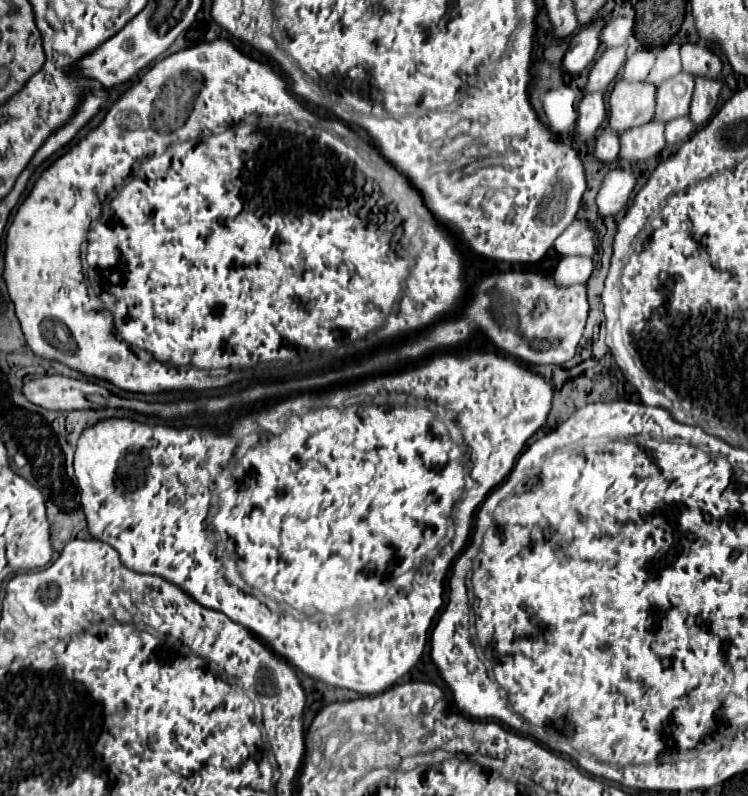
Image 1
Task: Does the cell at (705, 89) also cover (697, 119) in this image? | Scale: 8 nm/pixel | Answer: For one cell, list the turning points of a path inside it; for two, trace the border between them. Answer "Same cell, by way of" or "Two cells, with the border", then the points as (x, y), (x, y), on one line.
Same cell, by way of (702, 104)

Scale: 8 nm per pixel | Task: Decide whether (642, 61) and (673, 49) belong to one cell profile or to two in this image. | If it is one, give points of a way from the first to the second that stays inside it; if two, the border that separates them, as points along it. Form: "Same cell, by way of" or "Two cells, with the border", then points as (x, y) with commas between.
Two cells, with the border (645, 81), (647, 79), (647, 76), (649, 75), (649, 72), (651, 71), (651, 68), (654, 66), (654, 61), (656, 61), (656, 51)

